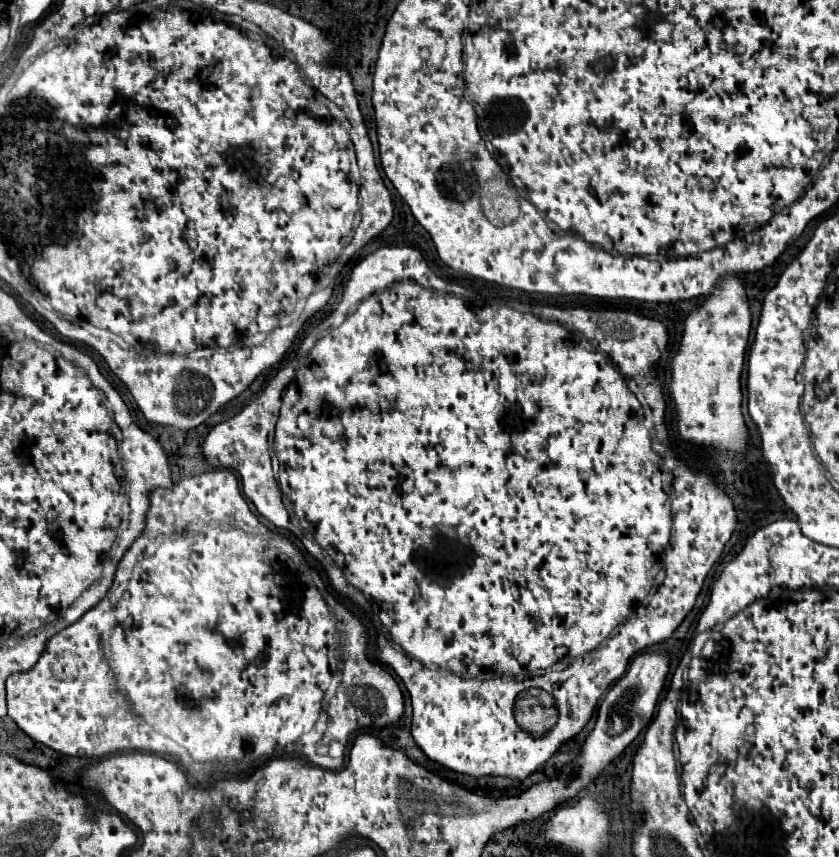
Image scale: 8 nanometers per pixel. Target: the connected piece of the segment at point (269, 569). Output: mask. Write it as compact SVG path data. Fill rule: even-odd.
M216 469L216 471L208 471L208 473L204 473L204 475L198 475L198 477L186 477L186 479L182 479L182 481L180 481L180 483L176 483L176 485L174 485L174 487L172 487L172 489L170 489L170 491L168 491L168 489L156 489L156 491L152 491L152 493L150 493L150 509L148 509L148 517L146 517L146 529L144 529L144 535L142 535L142 537L140 537L140 539L138 539L138 541L136 541L136 543L134 543L134 545L132 545L132 547L130 547L130 549L128 549L128 553L126 553L126 557L124 557L124 559L122 559L122 563L120 563L120 571L116 571L116 579L114 579L114 583L112 583L112 587L110 587L110 591L108 591L108 595L106 595L106 597L104 597L104 599L102 599L102 601L100 601L100 603L98 603L98 605L96 605L96 607L94 607L94 609L90 609L90 611L88 611L88 613L86 613L86 615L82 615L82 617L80 617L80 619L78 619L78 621L76 621L76 623L72 623L72 625L70 625L70 627L66 627L66 629L64 629L64 631L60 631L60 633L58 633L58 635L54 635L54 637L52 637L52 639L50 639L50 643L48 643L48 645L46 645L46 651L44 651L44 655L42 655L42 657L40 657L40 661L38 661L38 665L34 665L34 667L32 667L32 669L30 669L30 671L26 671L26 673L14 673L14 675L10 675L10 677L8 677L8 681L6 681L6 691L8 691L8 717L12 717L12 721L14 721L14 723L16 723L16 725L18 725L18 727L20 727L20 729L22 729L22 731L24 731L24 733L26 733L26 735L28 735L28 737L32 737L32 739L34 739L34 741L38 741L38 743L42 743L42 745L46 745L46 747L50 747L50 749L54 749L54 751L58 751L58 753L64 753L64 755L72 755L72 757L88 757L88 759L98 759L98 757L106 757L106 755L110 755L110 753L120 753L120 751L148 751L148 753L156 753L156 755L168 755L168 760L170 760L170 761L174 761L174 762L176 762L176 763L178 763L178 764L179 764L179 765L180 765L180 766L181 766L181 767L182 767L182 768L183 768L183 769L184 769L184 770L185 770L185 771L188 771L188 773L190 773L190 774L191 774L191 775L192 775L192 776L194 776L194 777L195 777L195 778L196 778L196 780L197 780L197 781L198 781L198 782L205 782L205 781L208 781L208 777L212 777L212 775L216 775L216 773L218 773L218 771L224 771L224 773L234 773L234 771L242 771L242 761L246 761L246 755L248 755L248 753L250 753L250 769L254 769L254 767L256 767L256 765L258 765L258 763L260 763L260 761L268 761L268 759L270 759L270 757L272 757L272 755L276 755L276 753L280 753L280 751L286 751L286 749L290 749L290 747L292 747L292 745L294 745L294 743L296 743L296 741L298 741L298 737L300 737L300 735L304 735L304 733L308 733L308 731L310 731L310 729L312 729L312 727L314 727L314 723L316 723L316 721L318 721L318 715L320 715L320 713L322 713L322 711L324 711L324 697L326 697L326 689L328 689L328 687L330 687L330 685L332 685L332 683L334 683L334 675L332 675L332 669L334 669L334 667L336 667L336 661L338 661L338 659L340 659L340 655L338 655L338 651L336 651L336 647L338 647L338 643L340 643L340 635L338 635L338 621L336 621L336 619L334 619L334 617L332 617L332 613L330 613L330 609L332 609L332 611L334 611L334 615L338 615L338 619L342 619L342 635L341 635L341 643L340 643L340 646L339 646L339 652L340 652L340 649L342 649L342 679L340 679L340 685L342 685L342 687L338 687L338 691L336 691L336 695L334 695L334 699L330 699L330 707L326 707L326 715L328 715L328 727L326 727L326 731L324 731L324 735L322 735L322 737L320 737L320 739L318 739L318 741L310 741L310 735L304 735L304 737L302 737L302 747L306 747L306 759L308 759L308 761L310 761L310 763L312 763L312 765L318 765L318 767L322 767L322 769L340 769L340 767L342 767L342 761L344 761L344 749L346 749L346 745L348 745L348 739L350 739L350 735L352 735L352 733L356 733L356 731L364 731L364 729L372 729L372 723L374 723L374 729L380 729L380 727L384 727L384 725L388 725L388 723L392 723L392 721L398 721L398 719L400 719L400 717L402 717L402 713L404 713L404 697L402 697L402 691L400 691L400 687L398 687L398 683L396 683L396 681L394 681L394 677L392 677L392 675L390 675L390 671L388 671L388 669L386 669L386 667L382 667L382 665L380 665L380 663L378 663L378 661L372 661L372 659L370 659L370 657L368 657L368 637L366 637L366 629L364 629L364 625L362 625L362 623L360 623L360 619L358 619L358 617L354 617L354 615L352 615L352 613L350 613L350 611L348 611L348 609L346 609L346 607L344 607L344 603L338 603L338 599L336 599L336 597L334 597L334 593L330 593L330 591L328 591L328 587L326 587L326 581L322 581L322 579L314 579L314 583L316 583L316 585L318 585L318 589L316 589L316 587L314 587L314 583L312 583L312 579L310 579L310 567L304 567L304 569L302 569L302 571L300 571L300 569L298 569L298 568L302 568L302 567L303 567L303 560L304 560L304 559L303 559L303 556L302 556L302 554L301 554L301 552L300 552L300 551L299 551L299 550L298 550L298 549L297 549L297 548L296 548L296 547L295 547L295 546L294 546L294 545L293 545L293 544L292 544L292 542L291 542L291 541L290 541L290 540L289 540L289 539L288 539L288 538L287 538L287 537L286 537L286 536L284 536L284 537L283 537L283 535L282 535L282 534L280 534L280 533L277 533L277 535L276 535L276 533L275 533L275 532L273 532L273 531L272 531L272 530L270 530L270 529L269 529L269 528L267 528L267 527L266 527L266 526L265 526L265 525L264 525L264 524L262 524L262 523L261 523L261 522L260 522L260 521L258 521L258 517L256 517L256 515L254 515L254 513L252 513L252 511L250 511L250 509L248 509L248 503L246 503L246 499L244 499L244 497L242 497L242 493L241 493L241 492L240 492L240 487L239 487L239 481L238 481L238 479L236 479L236 477L234 477L234 475L232 475L232 473L230 473L230 471L228 471L228 469Z

